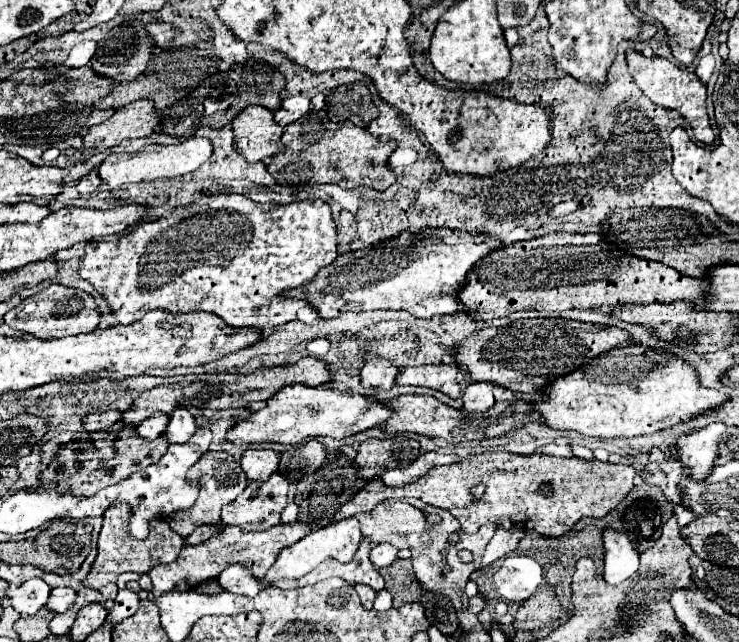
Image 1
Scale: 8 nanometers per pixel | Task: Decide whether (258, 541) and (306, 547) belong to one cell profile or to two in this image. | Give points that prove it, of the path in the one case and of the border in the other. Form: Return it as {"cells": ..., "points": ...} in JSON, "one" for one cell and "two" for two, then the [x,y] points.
{"cells":"two","points":[[268,570],[276,562],[280,551],[293,546],[295,542],[304,538],[307,534],[319,529]]}

